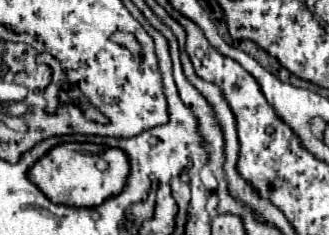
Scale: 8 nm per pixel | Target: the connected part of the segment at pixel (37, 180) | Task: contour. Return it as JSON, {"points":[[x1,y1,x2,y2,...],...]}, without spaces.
{"points":[[61,143,49,149,27,175,55,203,71,207,97,207,105,199,123,191,127,173,127,155,121,149,93,143]]}

